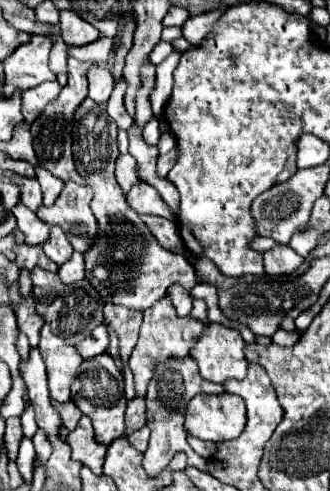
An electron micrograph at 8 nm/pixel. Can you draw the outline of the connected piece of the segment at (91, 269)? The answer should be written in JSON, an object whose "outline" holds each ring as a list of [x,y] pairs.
{"outline":[[[86,98],[84,104],[80,104],[80,108],[76,110],[72,136],[76,170],[94,190],[92,210],[100,224],[96,244],[84,256],[86,278],[100,292],[100,296],[104,296],[104,302],[112,300],[114,304],[122,304],[126,308],[144,310],[150,308],[156,300],[160,300],[160,296],[164,296],[170,284],[194,288],[196,272],[187,272],[194,269],[194,266],[183,255],[166,249],[165,252],[160,252],[160,244],[156,244],[156,238],[148,232],[142,218],[124,200],[122,188],[114,176],[116,158],[120,156],[116,140],[118,128],[116,122],[106,114],[104,104],[96,104],[94,100]]]}

